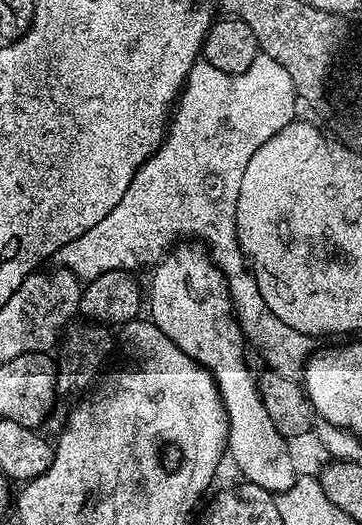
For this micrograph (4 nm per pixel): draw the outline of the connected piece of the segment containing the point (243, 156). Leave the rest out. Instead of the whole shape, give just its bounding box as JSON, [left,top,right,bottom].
[56,54,312,374]

